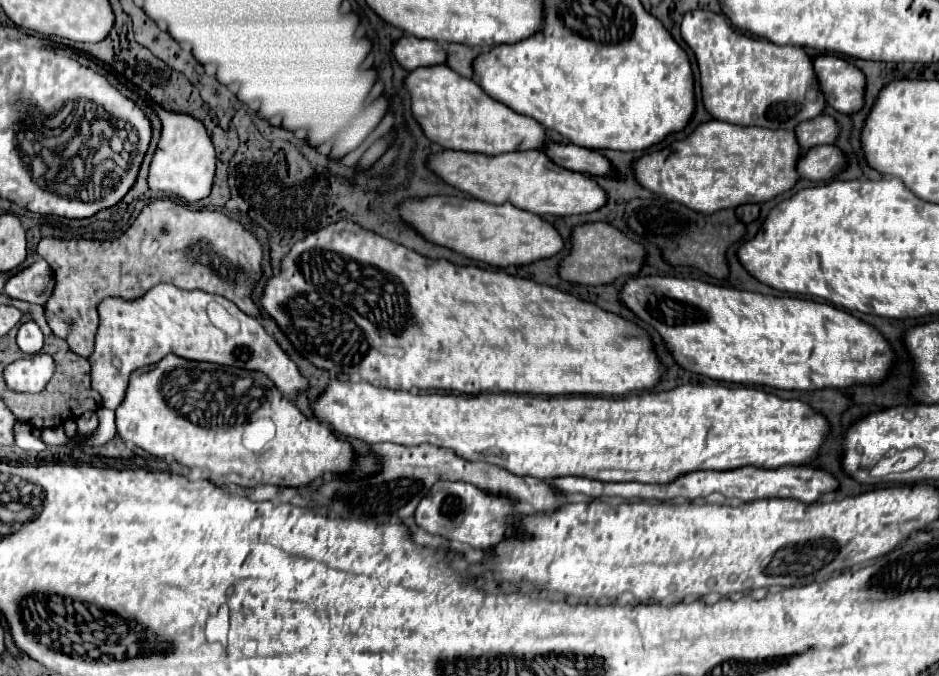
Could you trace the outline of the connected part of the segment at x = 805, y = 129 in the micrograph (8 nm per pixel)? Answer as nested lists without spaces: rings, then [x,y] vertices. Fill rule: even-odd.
[[[819,115],[811,121],[801,123],[795,131],[801,147],[811,149],[815,145],[835,143],[839,137],[839,123],[831,115]]]

